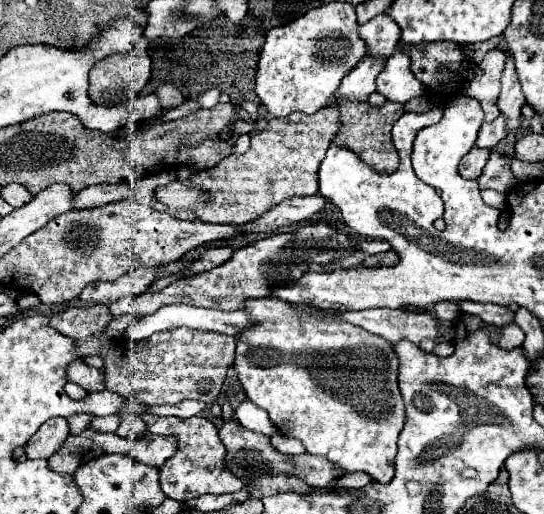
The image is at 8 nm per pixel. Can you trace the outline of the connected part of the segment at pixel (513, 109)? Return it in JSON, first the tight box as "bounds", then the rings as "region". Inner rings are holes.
{"bounds":[498,50,524,142],"region":[[[504,50],[506,54],[506,66],[502,72],[502,90],[498,98],[498,108],[500,112],[508,118],[508,142],[516,142],[516,132],[520,128],[520,108],[524,106],[524,94],[516,76],[516,66],[512,60],[512,54]]]}

